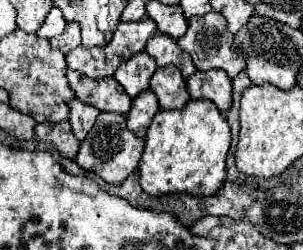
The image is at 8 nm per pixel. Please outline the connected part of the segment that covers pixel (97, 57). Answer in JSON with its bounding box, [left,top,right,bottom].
[66,17,156,79]

